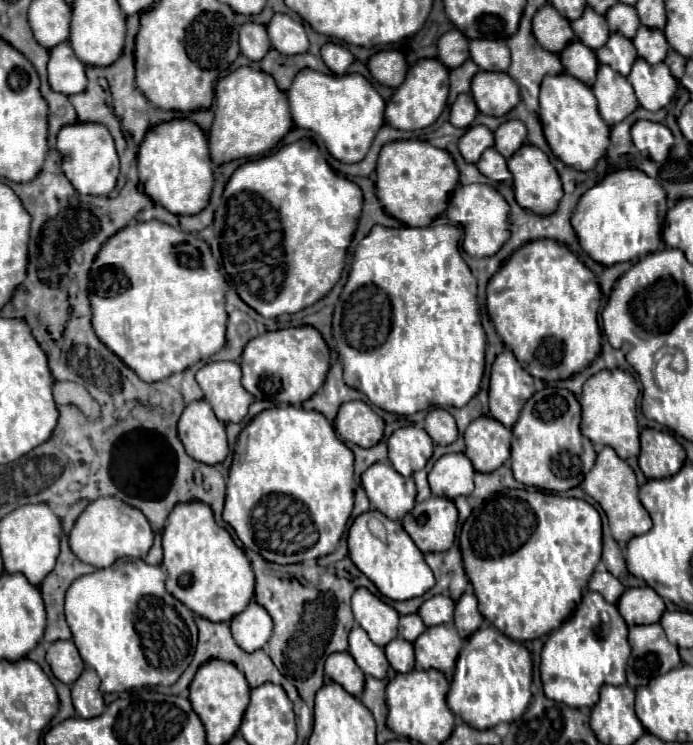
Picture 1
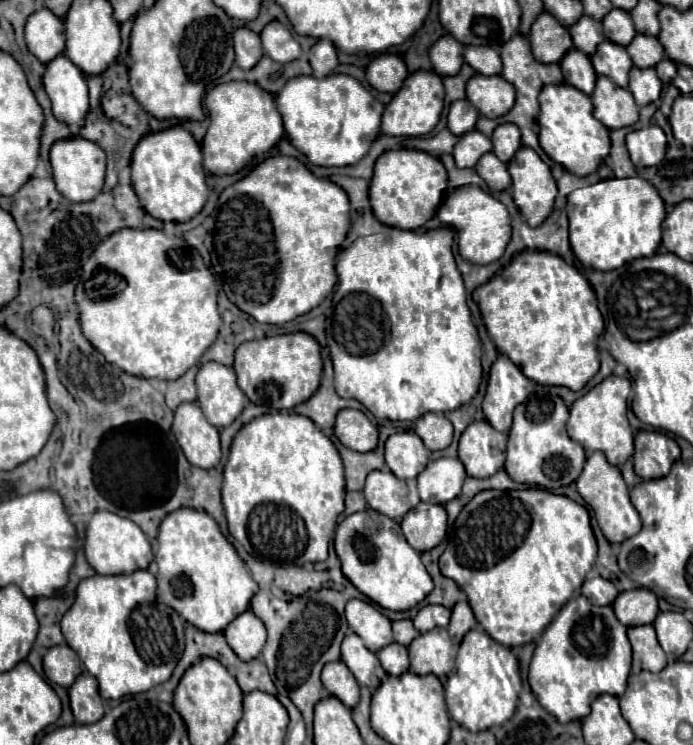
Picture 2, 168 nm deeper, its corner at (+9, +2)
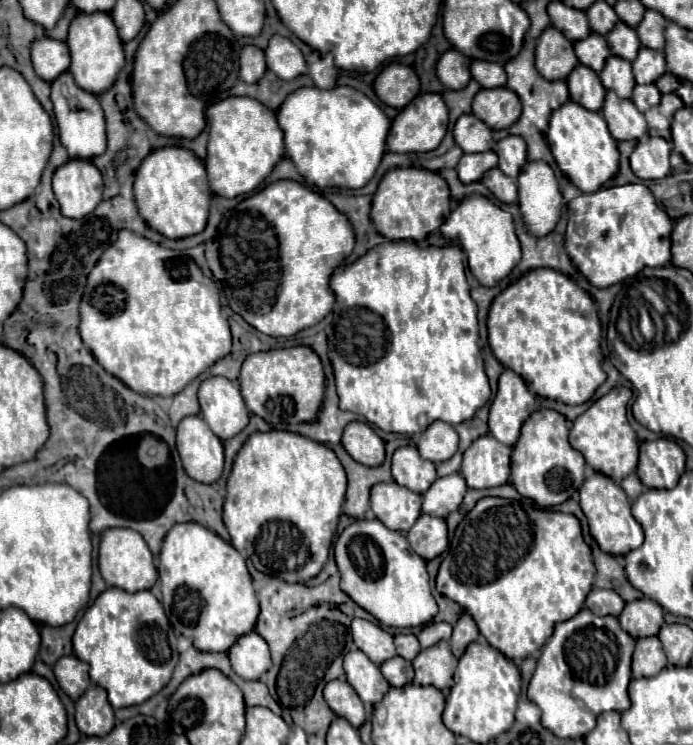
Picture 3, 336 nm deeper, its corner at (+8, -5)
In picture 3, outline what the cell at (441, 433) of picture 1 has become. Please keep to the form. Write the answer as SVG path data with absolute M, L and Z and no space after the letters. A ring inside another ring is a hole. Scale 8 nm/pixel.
M434 421L416 443L420 455L432 463L442 463L450 459L458 449L458 433L452 425L444 421Z

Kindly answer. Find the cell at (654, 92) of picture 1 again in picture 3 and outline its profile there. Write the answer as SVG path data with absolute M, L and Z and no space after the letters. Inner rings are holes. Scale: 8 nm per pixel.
M636 85L634 93L632 93L632 101L638 107L638 111L642 111L642 113L656 107L660 103L660 97L662 97L662 93L658 91L656 85Z

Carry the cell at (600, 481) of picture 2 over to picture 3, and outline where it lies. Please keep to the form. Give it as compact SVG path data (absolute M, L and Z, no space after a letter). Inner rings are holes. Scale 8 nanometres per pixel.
M594 471L584 481L584 485L580 487L580 507L588 519L590 535L598 541L602 551L608 551L610 555L626 555L626 551L632 551L642 545L644 531L642 525L630 513L630 501L624 489L604 473Z

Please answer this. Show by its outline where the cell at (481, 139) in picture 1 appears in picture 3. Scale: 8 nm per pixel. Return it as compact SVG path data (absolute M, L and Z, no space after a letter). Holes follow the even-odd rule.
M482 151L482 153L466 153L462 155L456 171L462 183L474 183L480 181L484 171L498 165L498 157L494 151Z

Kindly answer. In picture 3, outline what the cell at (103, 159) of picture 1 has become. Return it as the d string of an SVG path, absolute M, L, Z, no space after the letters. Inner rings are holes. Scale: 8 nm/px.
M68 159L52 177L54 195L62 215L80 219L96 209L102 201L102 173L88 159Z

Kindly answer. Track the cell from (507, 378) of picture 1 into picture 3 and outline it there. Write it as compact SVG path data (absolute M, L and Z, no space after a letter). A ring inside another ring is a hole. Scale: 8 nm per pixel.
M504 369L498 379L498 393L490 405L490 435L504 445L514 445L520 435L520 425L532 413L534 405L536 399L524 379L512 369Z

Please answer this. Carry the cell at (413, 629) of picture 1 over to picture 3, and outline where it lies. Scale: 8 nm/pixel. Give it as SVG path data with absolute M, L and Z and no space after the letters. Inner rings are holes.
M408 633L408 635L396 635L394 643L396 643L398 655L404 657L404 659L408 659L408 661L412 661L418 655L418 651L420 651L420 643L418 643L416 635L412 635L412 633Z

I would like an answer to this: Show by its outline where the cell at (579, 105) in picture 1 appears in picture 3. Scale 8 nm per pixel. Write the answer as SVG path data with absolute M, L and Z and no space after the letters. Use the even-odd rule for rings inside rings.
M566 101L550 117L546 141L550 145L550 151L552 151L558 167L584 193L592 193L592 191L600 189L618 171L616 141L610 135L608 125L598 111L588 111L586 107L582 107L574 101Z

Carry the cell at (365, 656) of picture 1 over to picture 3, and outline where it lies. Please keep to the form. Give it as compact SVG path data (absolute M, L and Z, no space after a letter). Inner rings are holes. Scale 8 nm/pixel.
M352 649L350 653L346 653L344 671L348 683L364 703L378 703L390 689L390 683L382 677L380 667L374 665L360 649Z

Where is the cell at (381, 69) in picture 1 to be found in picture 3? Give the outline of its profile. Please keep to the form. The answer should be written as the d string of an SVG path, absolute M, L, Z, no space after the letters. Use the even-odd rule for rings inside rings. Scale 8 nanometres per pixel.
M392 61L374 79L374 91L382 103L402 109L418 95L420 81L412 67Z

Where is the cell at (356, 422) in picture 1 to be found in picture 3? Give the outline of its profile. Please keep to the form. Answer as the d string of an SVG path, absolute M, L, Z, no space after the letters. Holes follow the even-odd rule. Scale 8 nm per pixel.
M352 421L346 425L342 435L342 447L354 457L354 461L376 467L384 461L384 441L374 433L374 429L366 423Z

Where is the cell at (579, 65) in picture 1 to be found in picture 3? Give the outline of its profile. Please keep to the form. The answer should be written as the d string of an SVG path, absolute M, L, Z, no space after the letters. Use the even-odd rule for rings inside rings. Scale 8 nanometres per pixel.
M576 65L566 77L568 89L570 89L570 99L580 103L582 107L590 111L598 111L602 107L606 89L602 87L598 75L592 69L586 69L586 65Z

